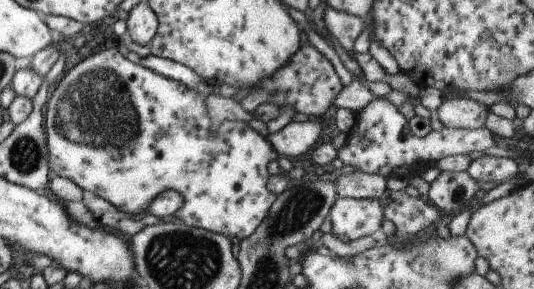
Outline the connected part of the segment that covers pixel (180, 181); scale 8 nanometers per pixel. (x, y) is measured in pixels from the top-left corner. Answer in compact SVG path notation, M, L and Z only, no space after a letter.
M110 48L94 54L78 63L64 75L52 92L52 97L45 105L44 127L47 135L47 148L49 153L49 168L52 173L58 174L61 178L72 180L84 193L90 192L98 197L109 201L114 207L128 215L144 213L148 211L150 204L163 191L174 190L184 196L184 205L177 211L176 215L182 218L187 226L193 228L204 228L205 230L222 234L228 238L238 237L240 240L252 235L253 231L262 223L265 215L268 215L269 207L277 198L267 188L269 180L268 163L278 159L279 155L273 145L266 139L264 132L258 133L249 124L243 121L226 120L222 121L216 133L210 133L212 127L211 119L207 110L205 99L186 85L173 79L166 78L161 74L136 64L122 56L116 48Z

